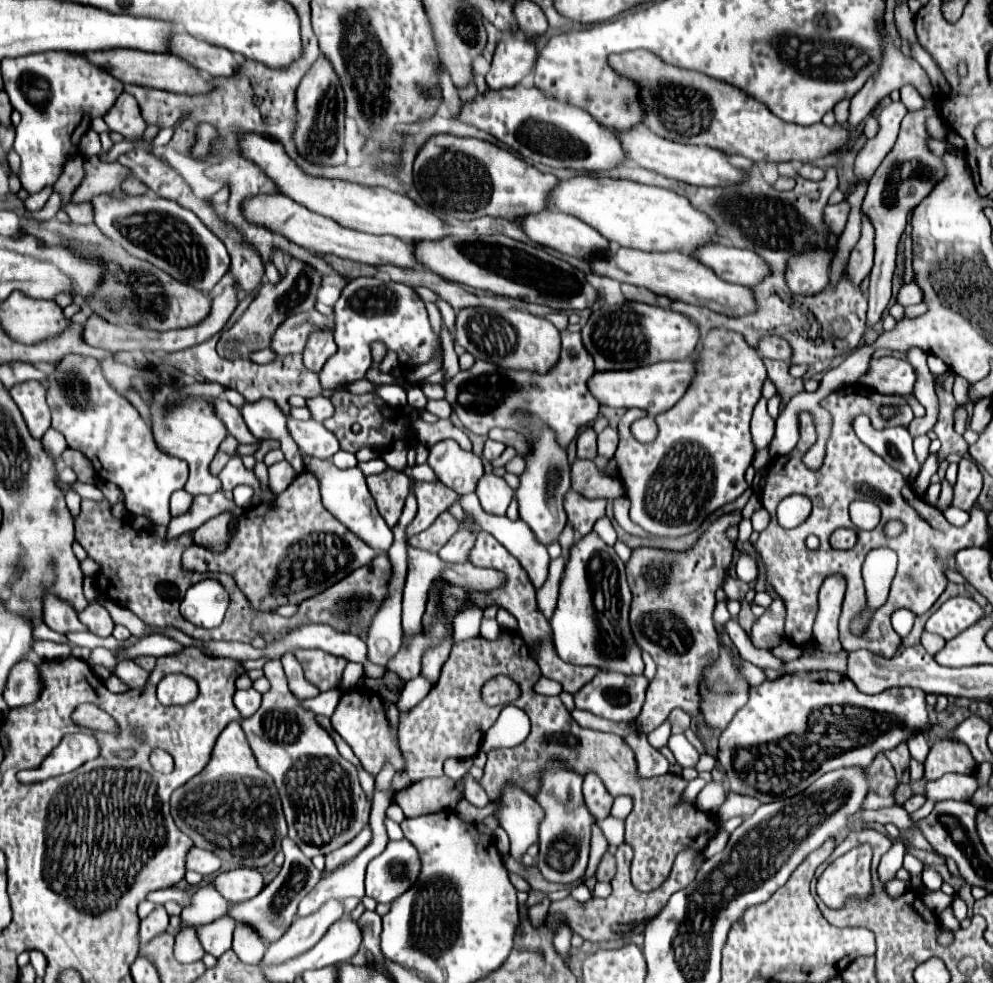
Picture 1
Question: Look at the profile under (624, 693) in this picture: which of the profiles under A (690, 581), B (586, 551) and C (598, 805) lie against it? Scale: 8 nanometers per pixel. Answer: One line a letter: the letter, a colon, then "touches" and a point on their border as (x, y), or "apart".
A: touches (640, 709)
B: touches (620, 672)
C: apart

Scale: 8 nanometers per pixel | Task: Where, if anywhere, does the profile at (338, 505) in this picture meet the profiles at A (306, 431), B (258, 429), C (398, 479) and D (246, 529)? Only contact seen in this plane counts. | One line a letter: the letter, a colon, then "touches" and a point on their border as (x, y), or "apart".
A: touches (316, 457)
B: touches (303, 462)
C: touches (375, 504)
D: touches (337, 518)

